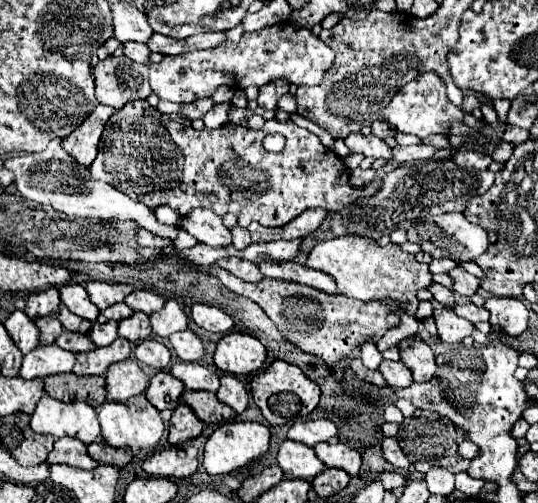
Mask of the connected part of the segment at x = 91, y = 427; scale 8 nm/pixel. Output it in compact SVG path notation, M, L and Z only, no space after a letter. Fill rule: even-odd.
M48 394L36 404L34 414L30 416L30 426L38 434L52 434L54 438L72 436L84 444L92 444L100 436L98 416L92 406L82 400L54 400Z

